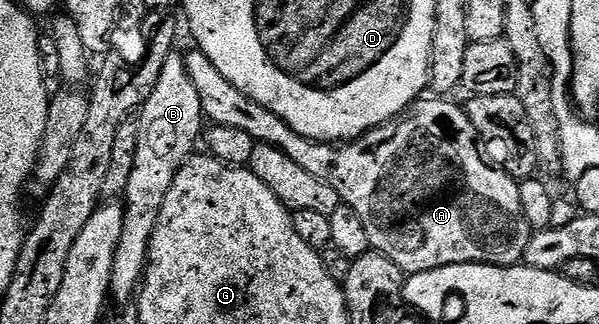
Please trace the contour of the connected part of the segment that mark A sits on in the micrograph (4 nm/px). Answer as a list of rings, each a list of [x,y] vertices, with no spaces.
[[[196,49],[186,50],[184,56],[187,73],[195,84],[195,93],[199,93],[201,114],[210,124],[239,129],[243,133],[251,133],[251,137],[258,143],[275,145],[283,153],[287,153],[287,157],[291,157],[291,161],[295,161],[297,165],[307,169],[307,173],[319,177],[319,181],[327,181],[327,185],[331,185],[331,189],[335,189],[335,193],[339,193],[342,204],[355,209],[355,213],[359,213],[359,217],[363,220],[363,226],[367,228],[370,248],[391,257],[391,261],[395,261],[395,265],[399,265],[399,269],[404,271],[406,276],[418,275],[424,271],[439,269],[447,265],[463,265],[464,263],[486,263],[492,267],[515,267],[524,260],[529,242],[533,240],[534,230],[533,226],[527,221],[527,213],[523,213],[523,200],[519,197],[520,182],[512,179],[506,171],[501,171],[493,166],[485,158],[482,148],[479,146],[475,125],[469,120],[468,110],[462,104],[460,107],[457,103],[448,103],[450,100],[445,97],[432,97],[433,99],[422,97],[396,121],[380,123],[379,126],[372,127],[368,133],[359,136],[358,139],[346,141],[340,145],[320,143],[295,133],[295,129],[291,129],[287,125],[287,121],[283,121],[283,117],[279,117],[274,111],[263,105],[259,105],[255,100],[249,99],[247,93],[235,89],[235,85],[231,85],[231,81],[227,81],[227,77],[223,77],[223,73],[219,73],[219,69],[215,69],[215,65],[211,65],[211,61],[201,51]]]

